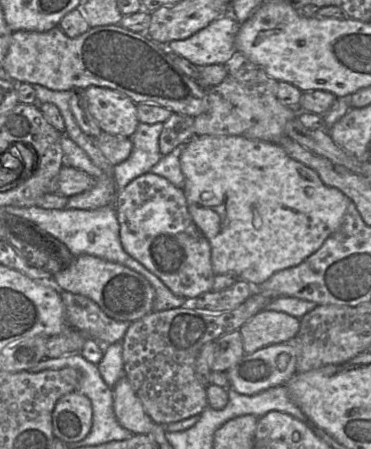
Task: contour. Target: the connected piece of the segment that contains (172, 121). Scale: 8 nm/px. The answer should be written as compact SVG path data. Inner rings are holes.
M172 113L163 123L163 130L159 137L160 153L165 156L194 136L194 117Z

